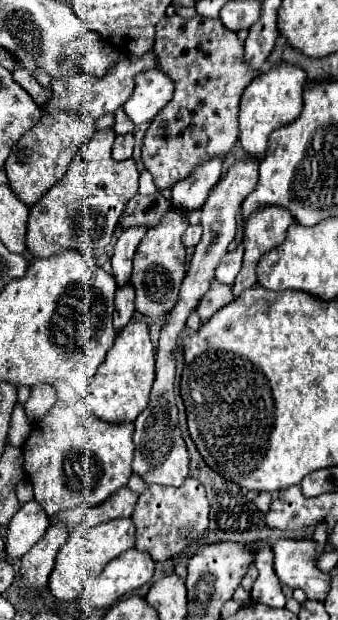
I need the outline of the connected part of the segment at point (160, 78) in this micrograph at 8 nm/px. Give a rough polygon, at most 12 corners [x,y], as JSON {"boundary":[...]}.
{"boundary":[[161,70],[135,80],[123,104],[133,124],[151,122],[171,100],[173,82]]}

